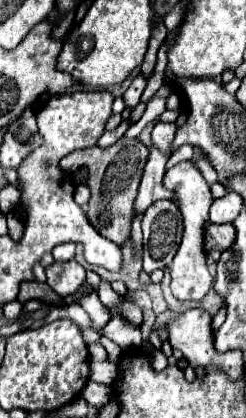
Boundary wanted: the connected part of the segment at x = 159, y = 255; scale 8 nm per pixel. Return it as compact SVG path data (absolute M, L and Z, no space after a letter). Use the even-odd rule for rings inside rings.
M155 201L143 217L143 269L167 269L177 253L183 219L173 201Z

